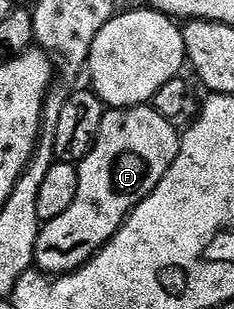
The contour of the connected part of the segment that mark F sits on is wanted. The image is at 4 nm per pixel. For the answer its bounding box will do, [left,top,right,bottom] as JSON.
[33,106,181,278]

